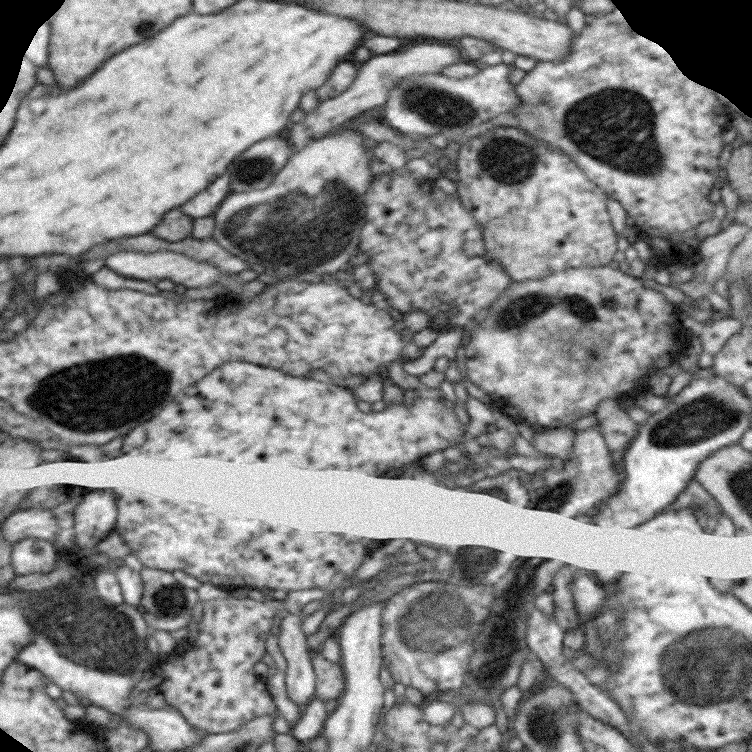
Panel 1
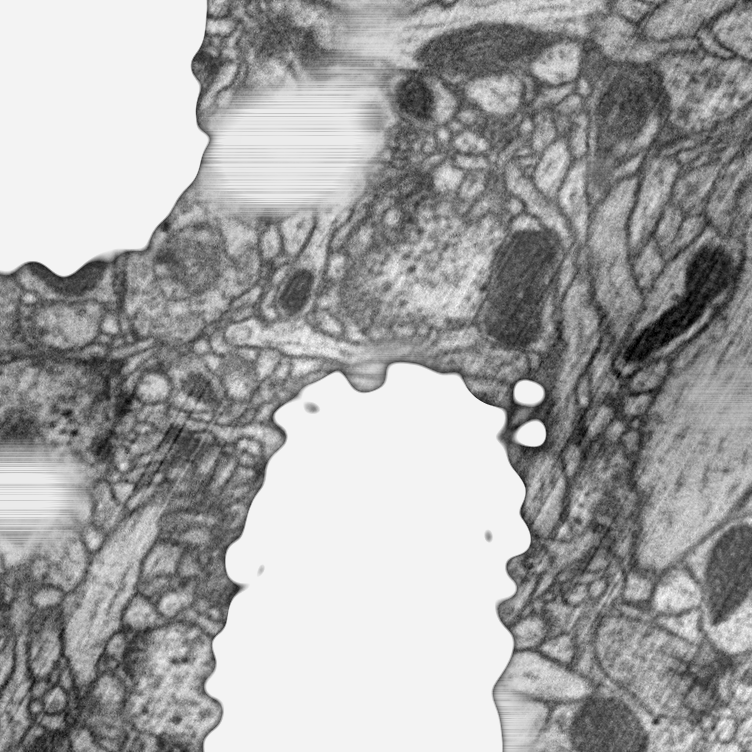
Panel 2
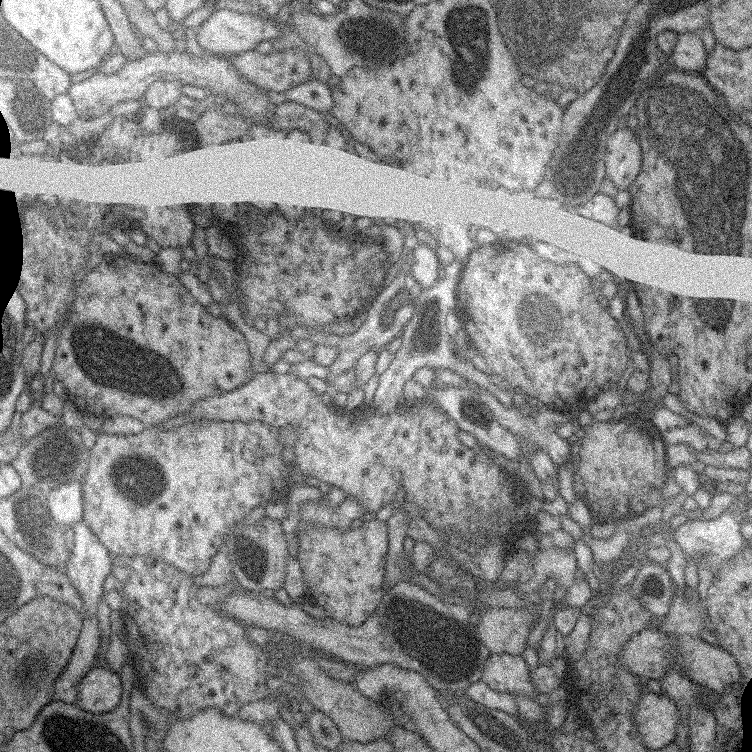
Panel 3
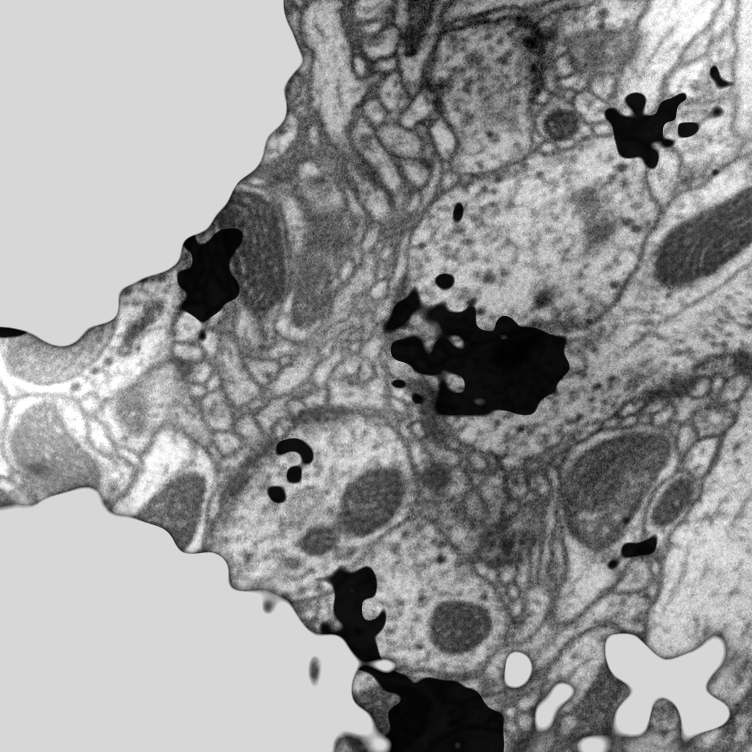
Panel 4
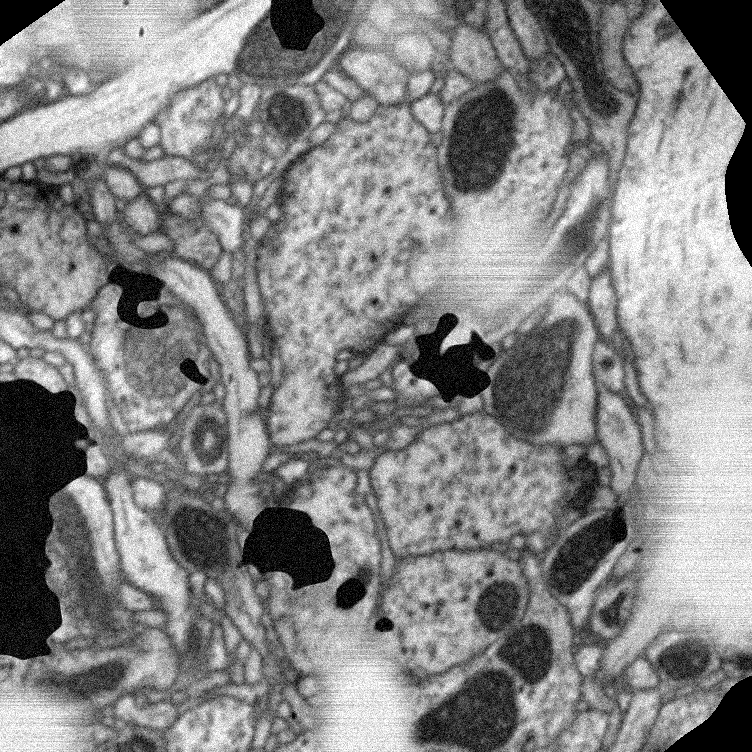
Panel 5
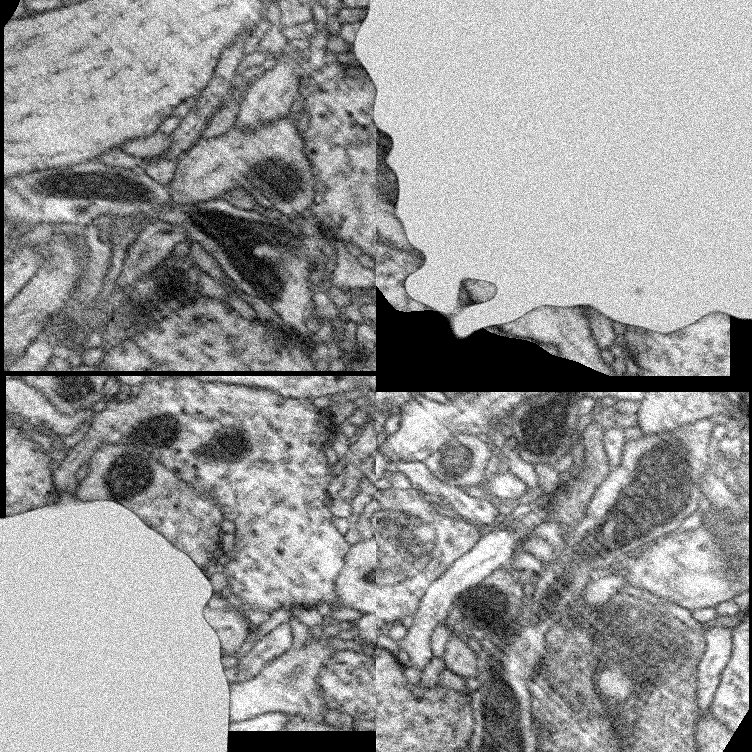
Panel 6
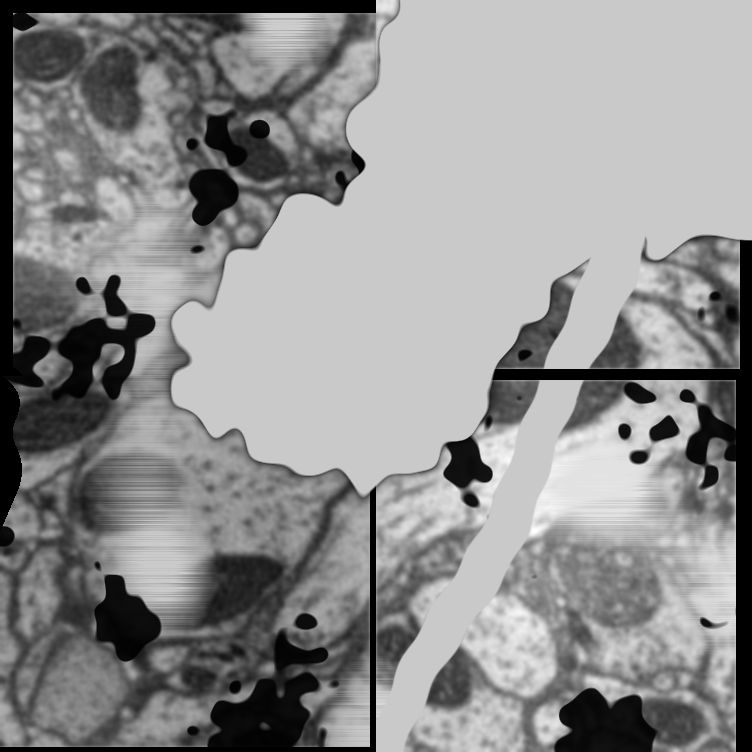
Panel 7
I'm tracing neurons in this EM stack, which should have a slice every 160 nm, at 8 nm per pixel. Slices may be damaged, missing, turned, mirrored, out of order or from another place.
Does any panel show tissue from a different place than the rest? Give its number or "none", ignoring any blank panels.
7

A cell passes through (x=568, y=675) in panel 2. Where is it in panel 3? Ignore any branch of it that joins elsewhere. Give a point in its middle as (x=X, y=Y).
(x=64, y=504)

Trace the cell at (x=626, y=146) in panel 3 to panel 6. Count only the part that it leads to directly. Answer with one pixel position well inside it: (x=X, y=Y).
(x=458, y=657)

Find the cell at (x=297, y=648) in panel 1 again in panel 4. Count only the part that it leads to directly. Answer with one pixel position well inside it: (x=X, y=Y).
(x=391, y=93)

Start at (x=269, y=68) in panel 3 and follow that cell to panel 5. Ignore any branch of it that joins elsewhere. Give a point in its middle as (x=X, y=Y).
(x=62, y=685)

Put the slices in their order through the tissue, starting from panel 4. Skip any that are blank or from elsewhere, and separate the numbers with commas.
4, 1, 5, 6, 2, 3

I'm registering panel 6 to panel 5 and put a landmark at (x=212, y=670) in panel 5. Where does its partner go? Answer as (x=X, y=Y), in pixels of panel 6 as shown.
(x=287, y=713)

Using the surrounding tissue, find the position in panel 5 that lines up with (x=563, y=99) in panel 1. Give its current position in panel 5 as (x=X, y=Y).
(x=533, y=673)

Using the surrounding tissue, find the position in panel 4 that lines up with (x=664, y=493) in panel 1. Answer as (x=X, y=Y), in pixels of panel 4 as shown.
(x=159, y=426)

